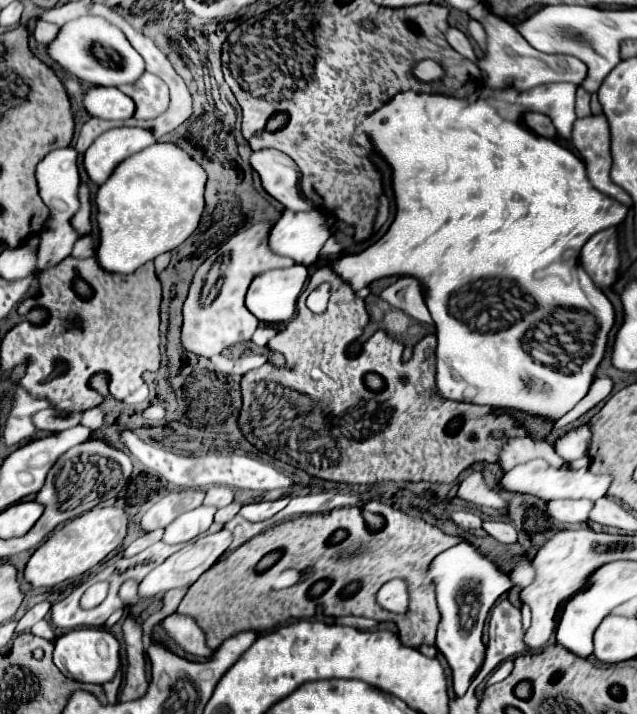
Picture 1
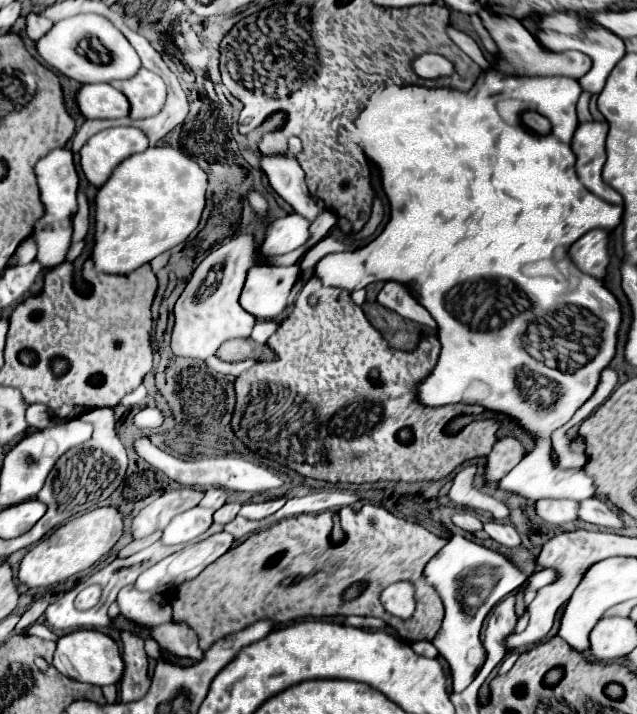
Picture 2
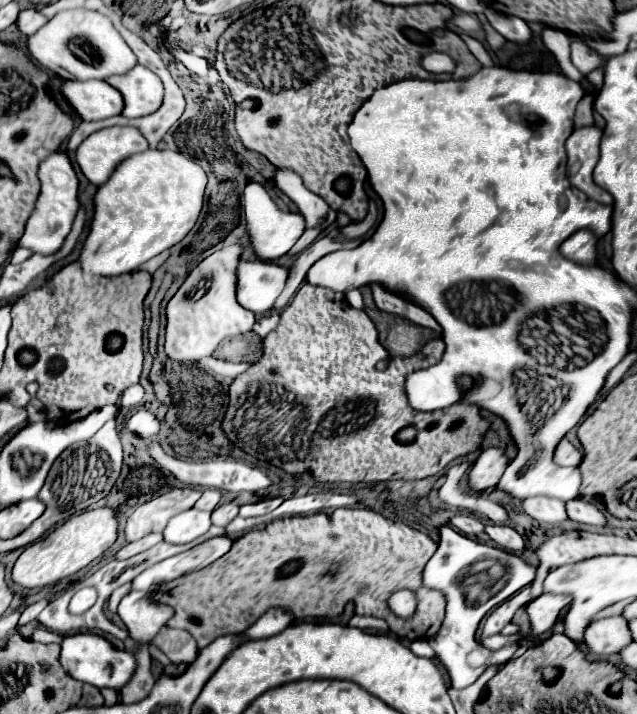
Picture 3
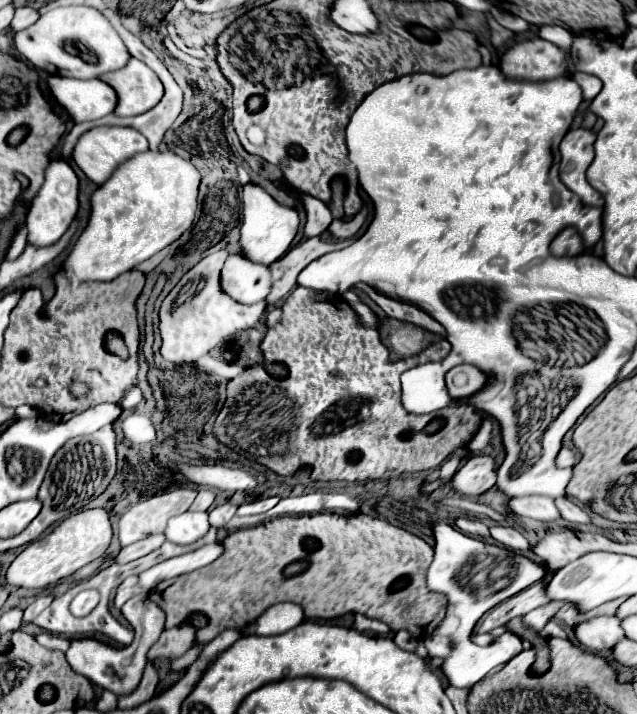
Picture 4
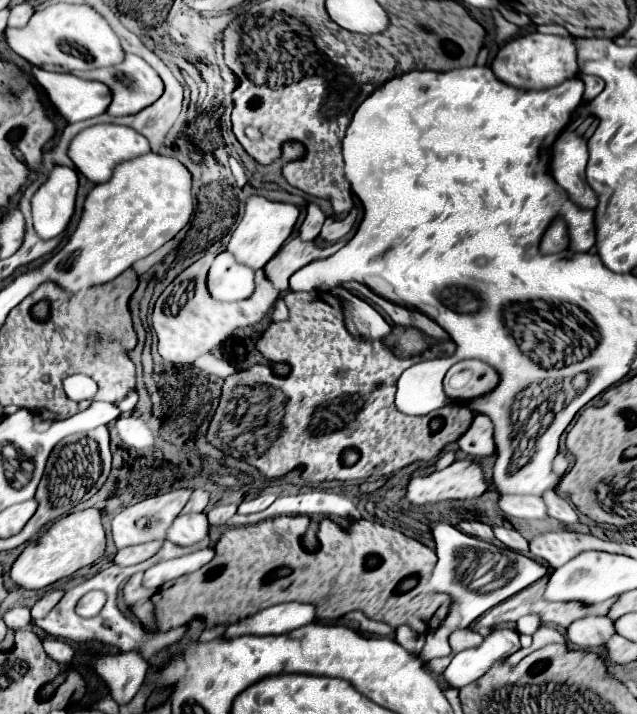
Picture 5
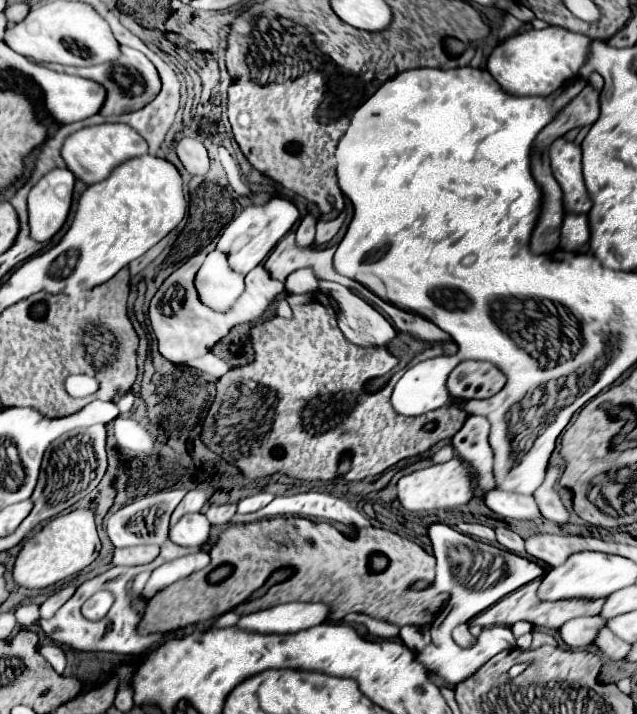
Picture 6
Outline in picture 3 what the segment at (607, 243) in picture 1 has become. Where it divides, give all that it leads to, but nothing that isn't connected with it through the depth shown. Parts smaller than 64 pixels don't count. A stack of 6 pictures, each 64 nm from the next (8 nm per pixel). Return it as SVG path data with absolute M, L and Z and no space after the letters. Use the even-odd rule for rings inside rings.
M580 230L576 236L570 236L562 246L560 252L582 266L598 266L598 236L592 230Z

